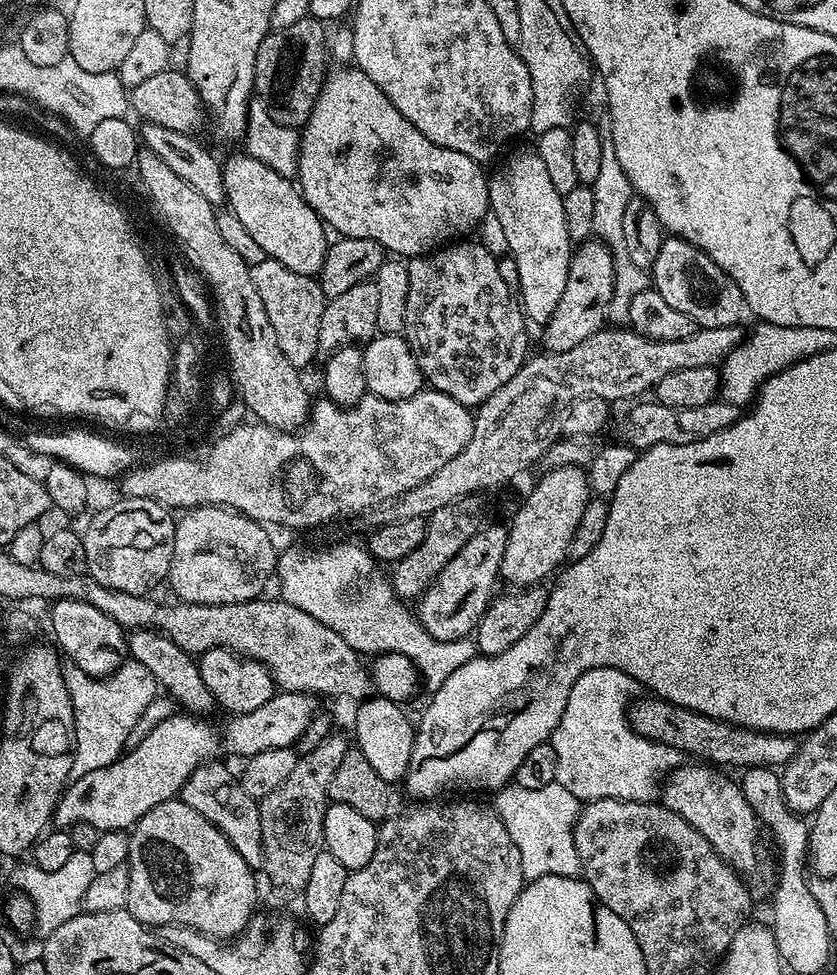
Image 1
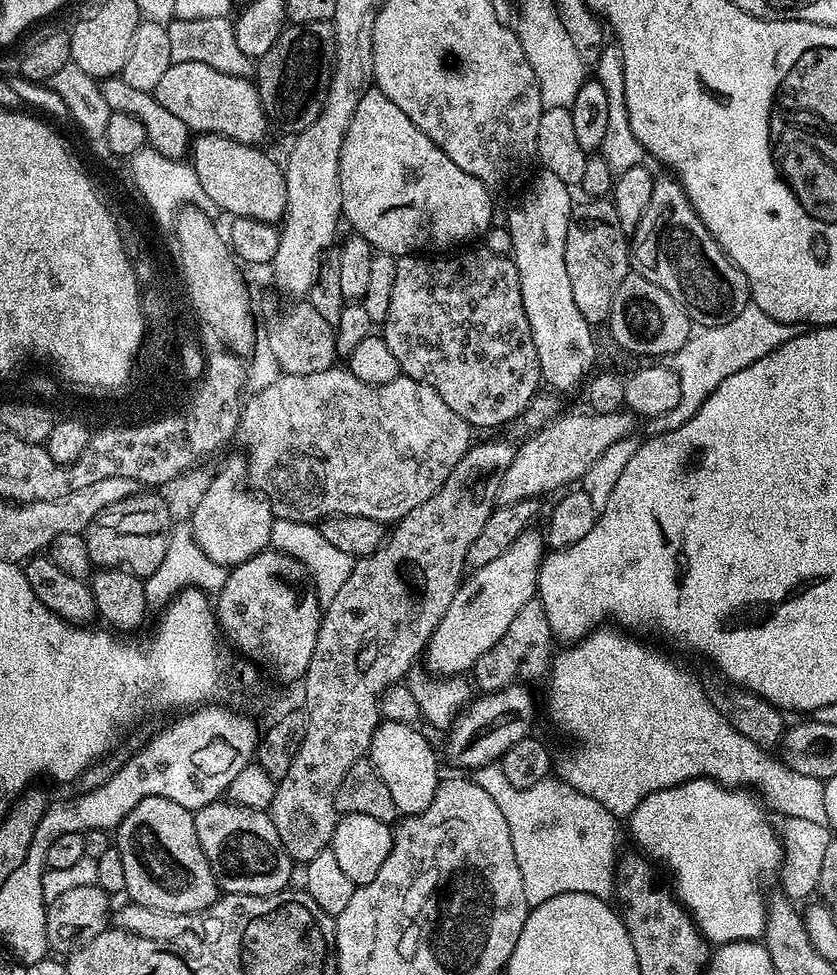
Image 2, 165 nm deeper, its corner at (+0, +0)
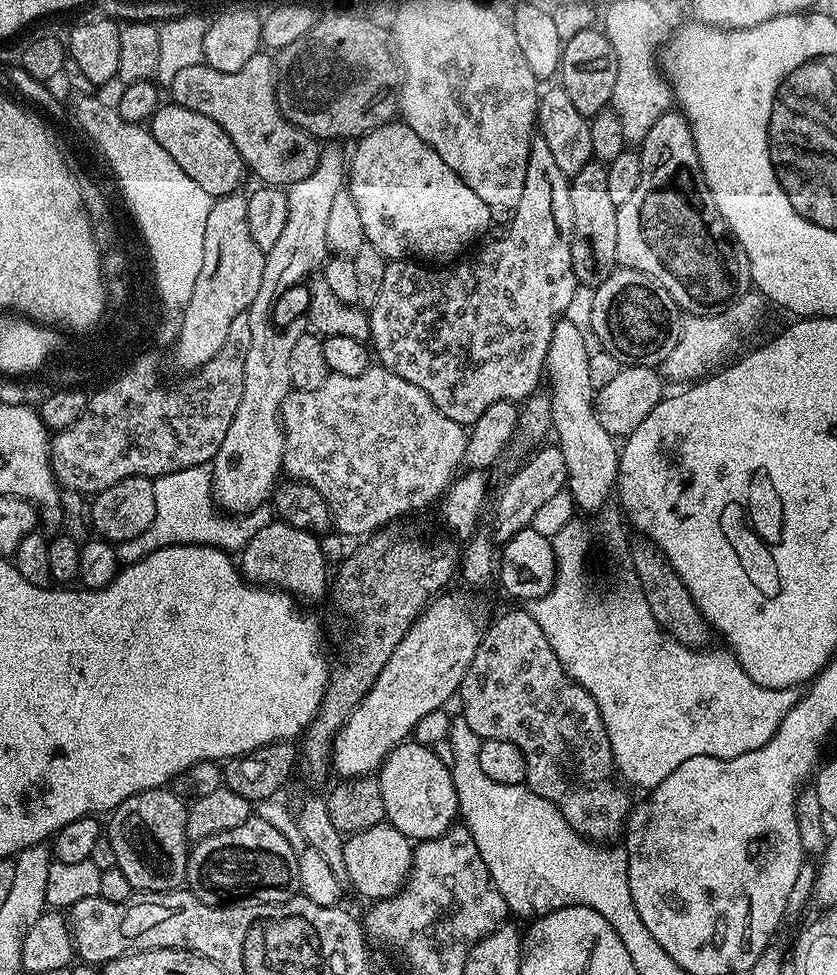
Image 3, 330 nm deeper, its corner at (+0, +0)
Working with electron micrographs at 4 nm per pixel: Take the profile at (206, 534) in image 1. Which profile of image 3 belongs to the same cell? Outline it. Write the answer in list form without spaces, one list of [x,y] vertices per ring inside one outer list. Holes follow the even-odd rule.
[[[328,146],[320,153],[320,161],[306,178],[287,185],[288,205],[290,210],[286,213],[286,227],[283,228],[278,242],[264,257],[262,270],[262,286],[258,286],[258,298],[249,306],[246,313],[250,322],[250,351],[246,354],[246,374],[242,378],[242,402],[238,402],[238,414],[234,414],[234,422],[230,422],[230,430],[226,430],[226,438],[222,438],[222,446],[218,446],[218,454],[212,459],[210,471],[212,473],[212,498],[216,501],[217,508],[228,514],[243,514],[254,508],[259,508],[271,497],[272,489],[276,487],[282,474],[284,463],[284,430],[280,426],[280,411],[282,402],[293,391],[290,382],[290,350],[298,342],[300,336],[305,335],[306,324],[303,319],[292,320],[285,326],[284,332],[272,328],[268,321],[268,311],[276,300],[279,292],[292,288],[296,283],[313,275],[328,259],[330,253],[326,246],[326,226],[328,225],[328,212],[331,209],[334,194],[345,191],[346,188],[346,156],[336,149]]]

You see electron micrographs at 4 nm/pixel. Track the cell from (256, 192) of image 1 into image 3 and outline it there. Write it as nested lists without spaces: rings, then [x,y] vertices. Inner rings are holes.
[[[164,102],[152,115],[150,131],[158,146],[162,146],[162,150],[166,150],[166,154],[170,154],[170,158],[174,158],[174,162],[178,162],[178,166],[182,166],[182,170],[190,174],[190,178],[198,182],[198,186],[202,186],[202,190],[206,190],[206,194],[210,194],[213,198],[233,195],[239,189],[236,187],[243,182],[244,176],[246,177],[244,159],[238,154],[234,142],[230,142],[226,130],[222,130],[222,126],[214,122],[214,118],[206,118],[206,114],[186,110],[186,106],[175,102]]]

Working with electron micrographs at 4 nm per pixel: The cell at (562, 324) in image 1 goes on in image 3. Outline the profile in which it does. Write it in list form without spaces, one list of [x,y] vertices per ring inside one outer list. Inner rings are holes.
[[[599,162],[582,166],[578,174],[569,179],[570,206],[574,209],[572,231],[572,275],[589,286],[601,284],[612,269],[617,267],[618,250],[618,205],[610,199],[606,178],[608,169]]]

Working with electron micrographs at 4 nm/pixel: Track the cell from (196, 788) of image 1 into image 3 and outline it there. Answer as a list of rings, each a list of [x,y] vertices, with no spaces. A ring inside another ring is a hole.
[[[253,818],[242,822],[242,826],[234,826],[234,830],[210,834],[210,838],[202,838],[191,845],[186,888],[215,908],[233,902],[286,902],[300,890],[298,854],[270,822]]]

